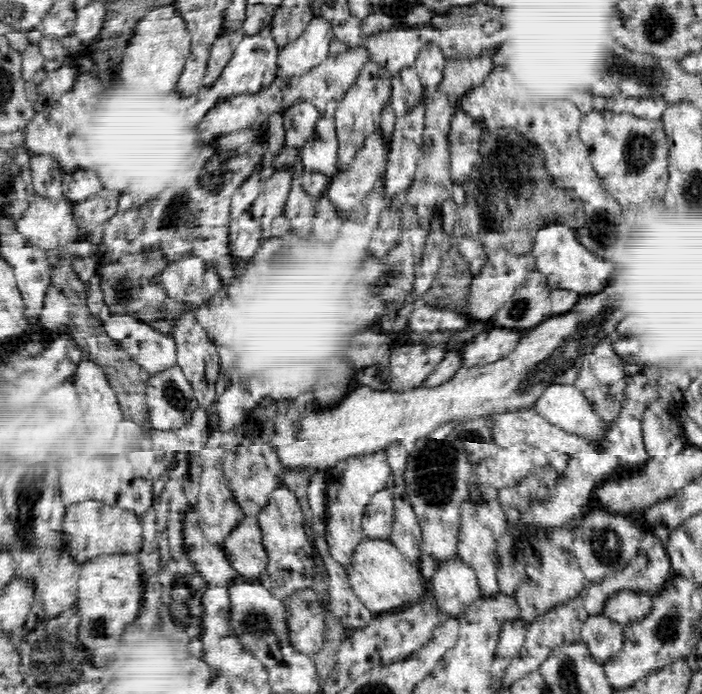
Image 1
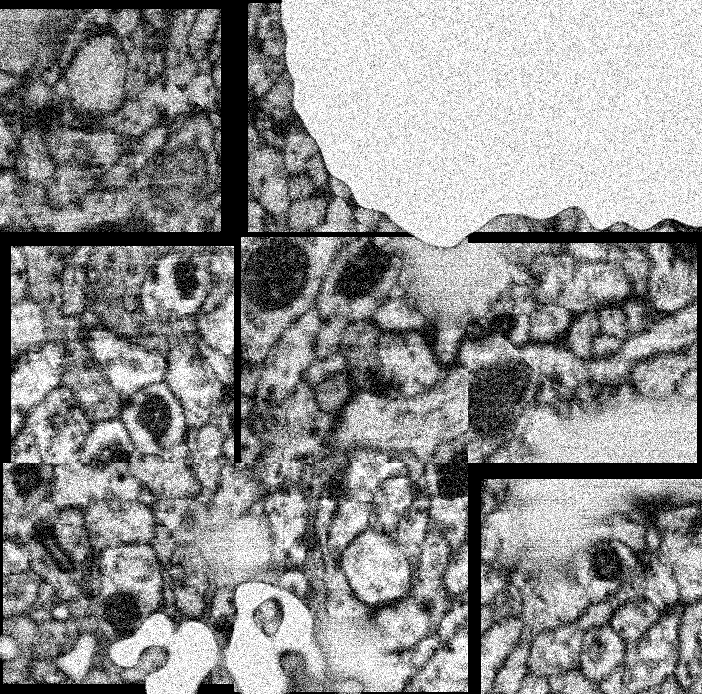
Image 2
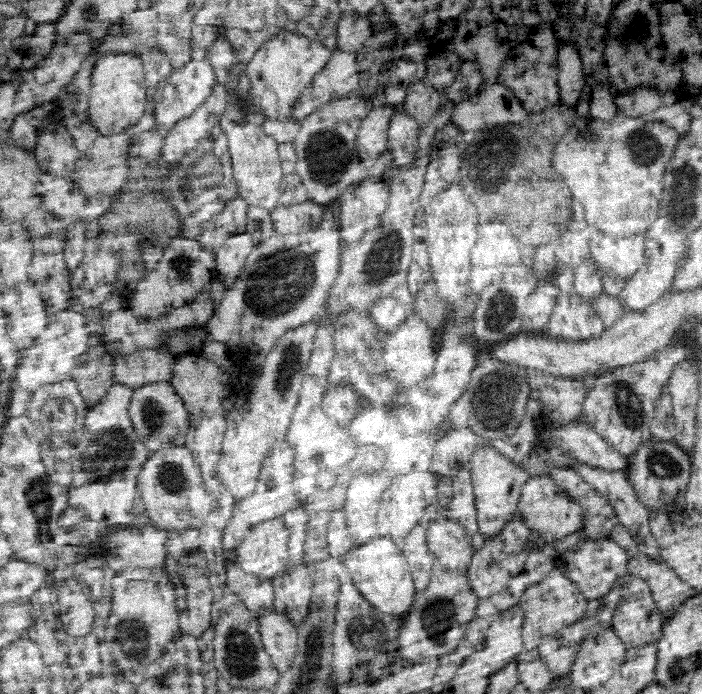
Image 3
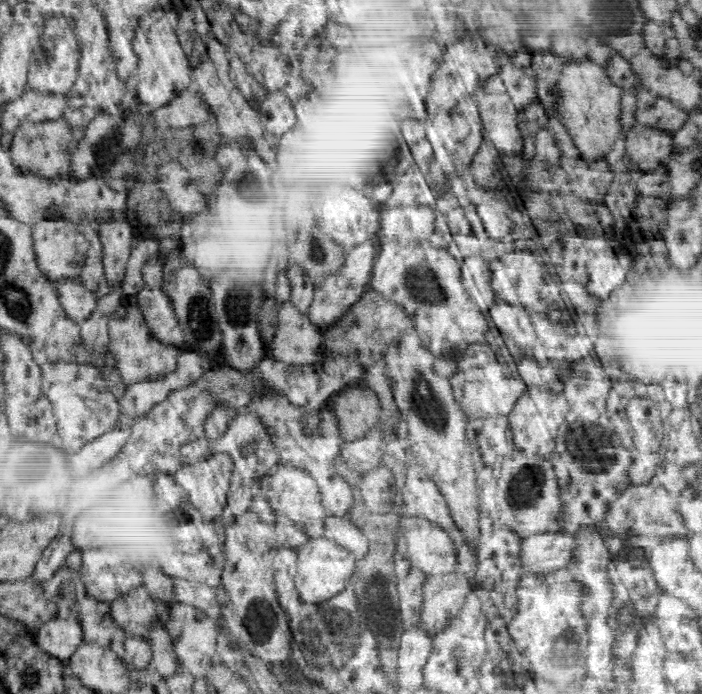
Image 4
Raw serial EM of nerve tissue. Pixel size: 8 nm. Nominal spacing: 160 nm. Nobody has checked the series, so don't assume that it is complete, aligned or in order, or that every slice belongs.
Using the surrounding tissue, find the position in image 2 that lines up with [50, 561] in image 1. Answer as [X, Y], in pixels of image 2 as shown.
[64, 543]

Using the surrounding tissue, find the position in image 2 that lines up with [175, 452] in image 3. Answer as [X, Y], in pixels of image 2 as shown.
[177, 458]

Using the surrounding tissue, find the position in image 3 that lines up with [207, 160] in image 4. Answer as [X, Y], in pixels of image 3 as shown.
[494, 160]

